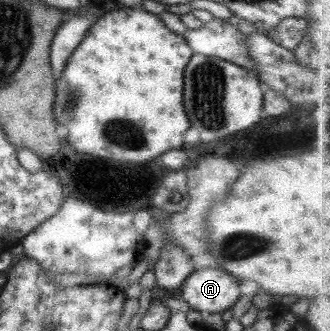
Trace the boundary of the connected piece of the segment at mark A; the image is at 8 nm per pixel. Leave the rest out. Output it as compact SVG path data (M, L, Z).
M196 269L182 283L180 295L189 310L222 314L237 301L239 283L222 269Z

